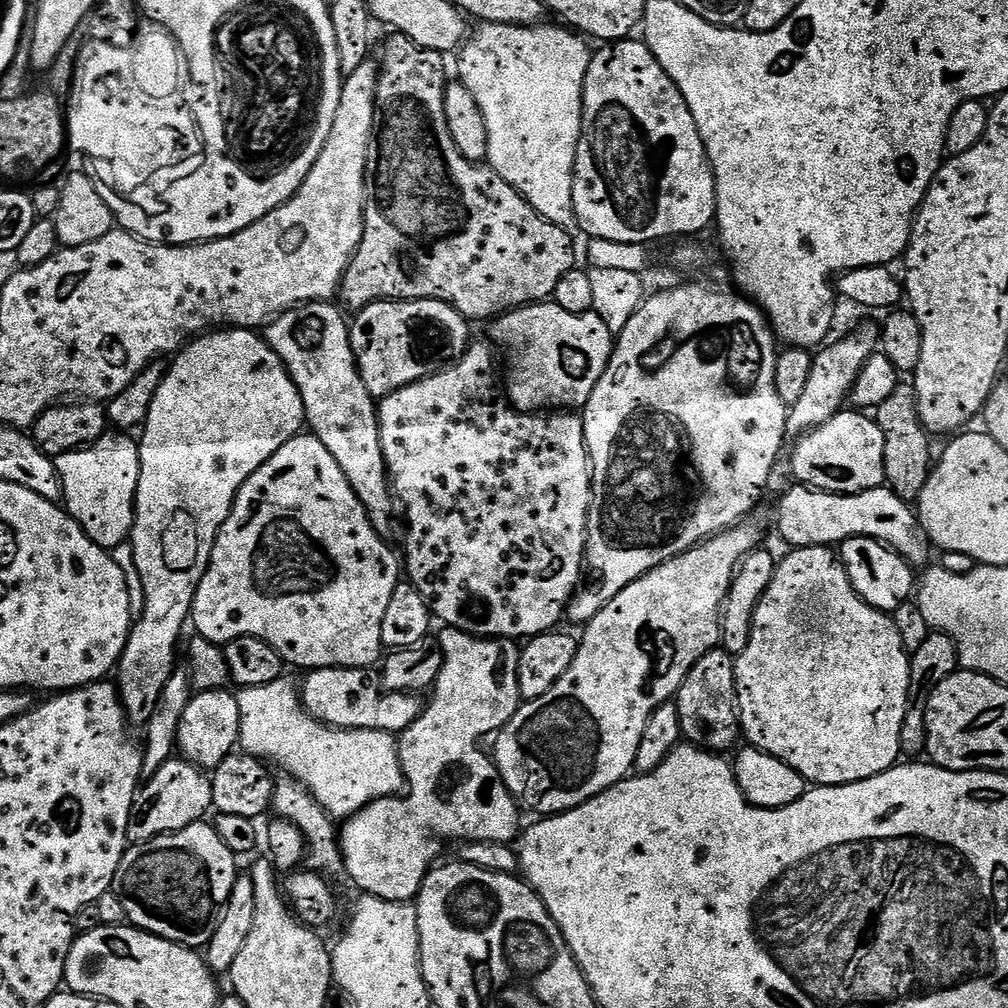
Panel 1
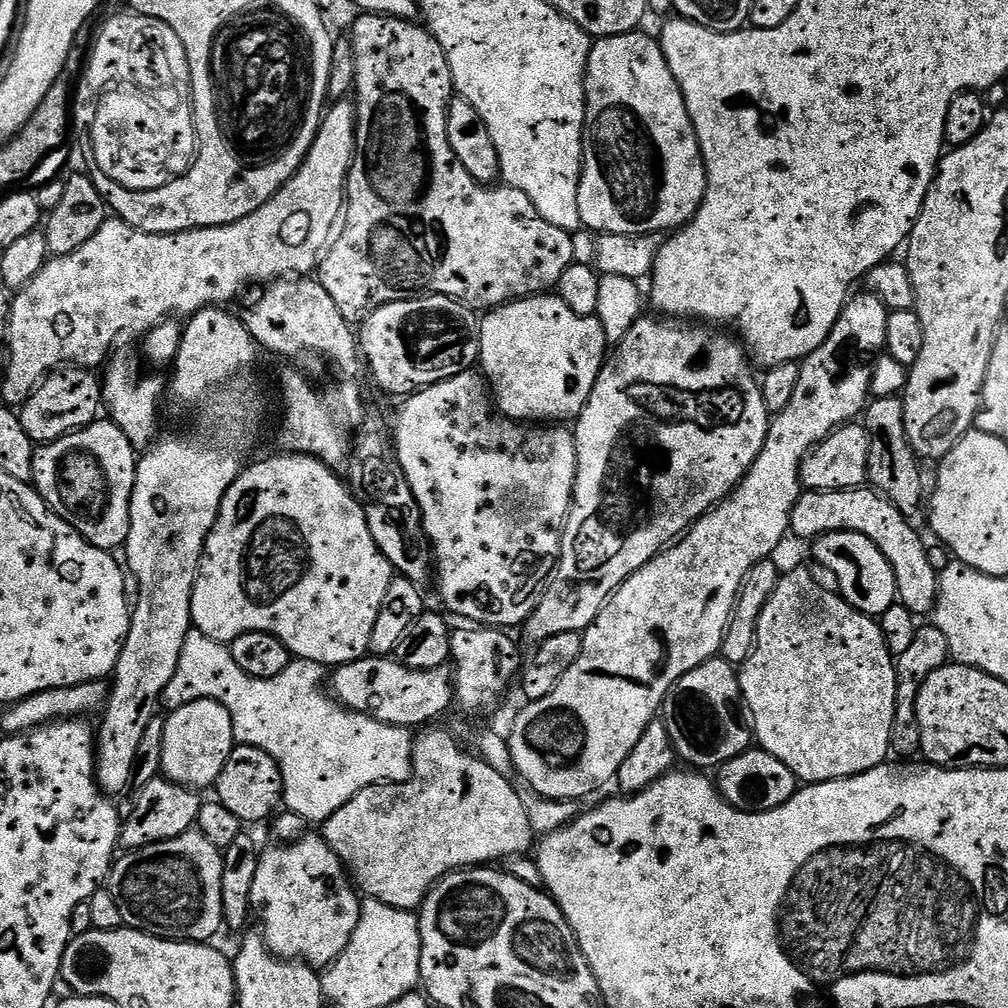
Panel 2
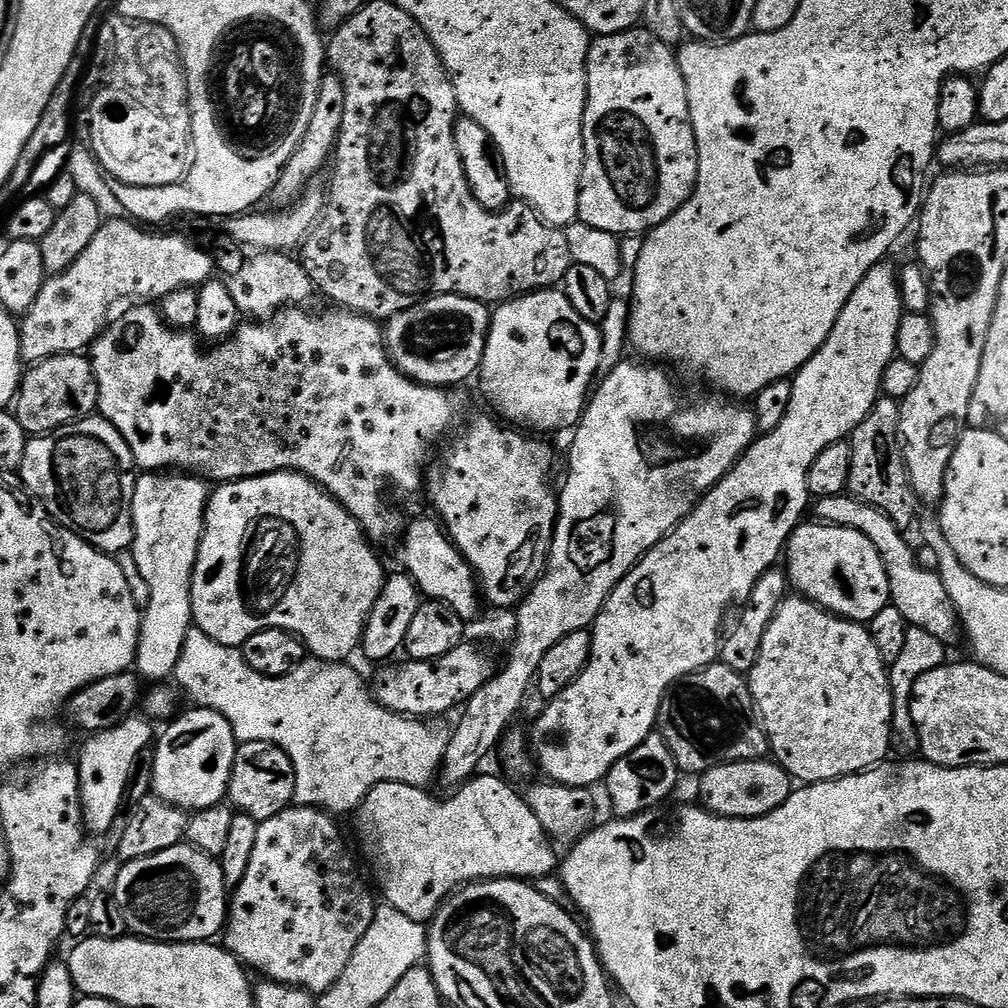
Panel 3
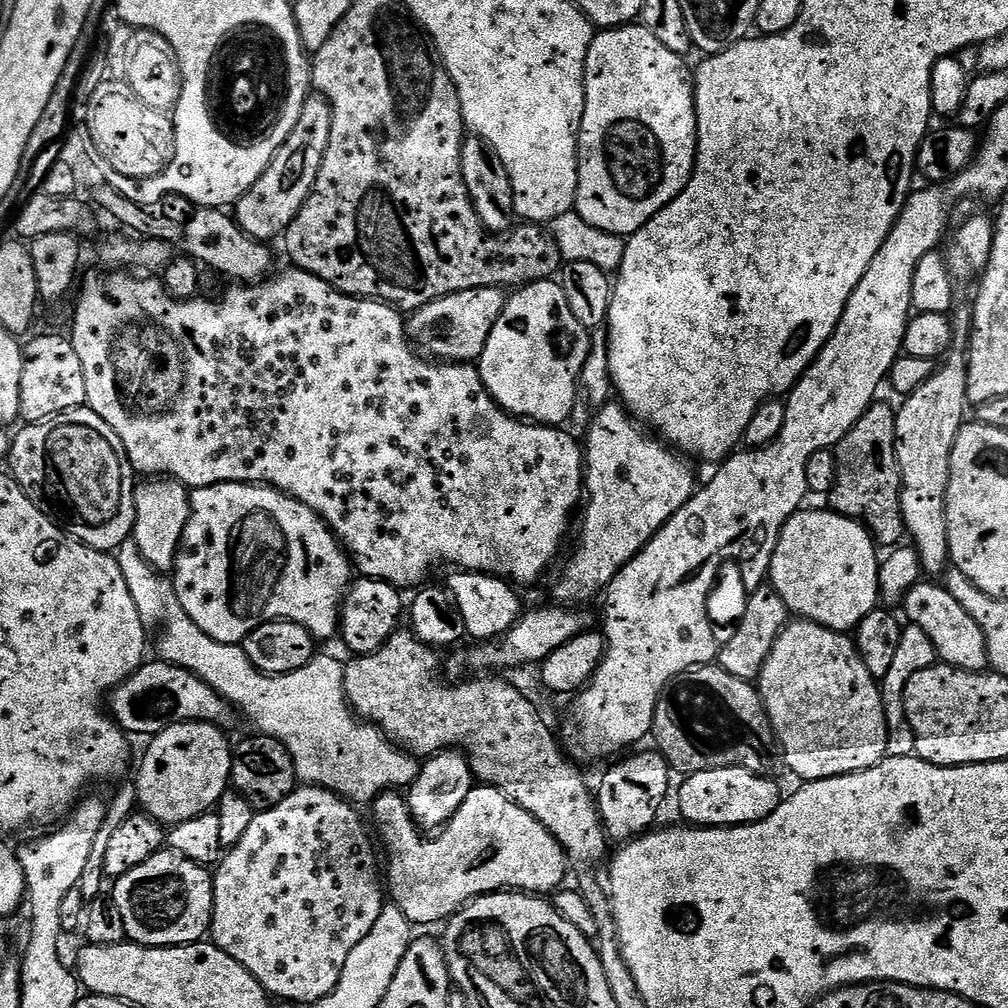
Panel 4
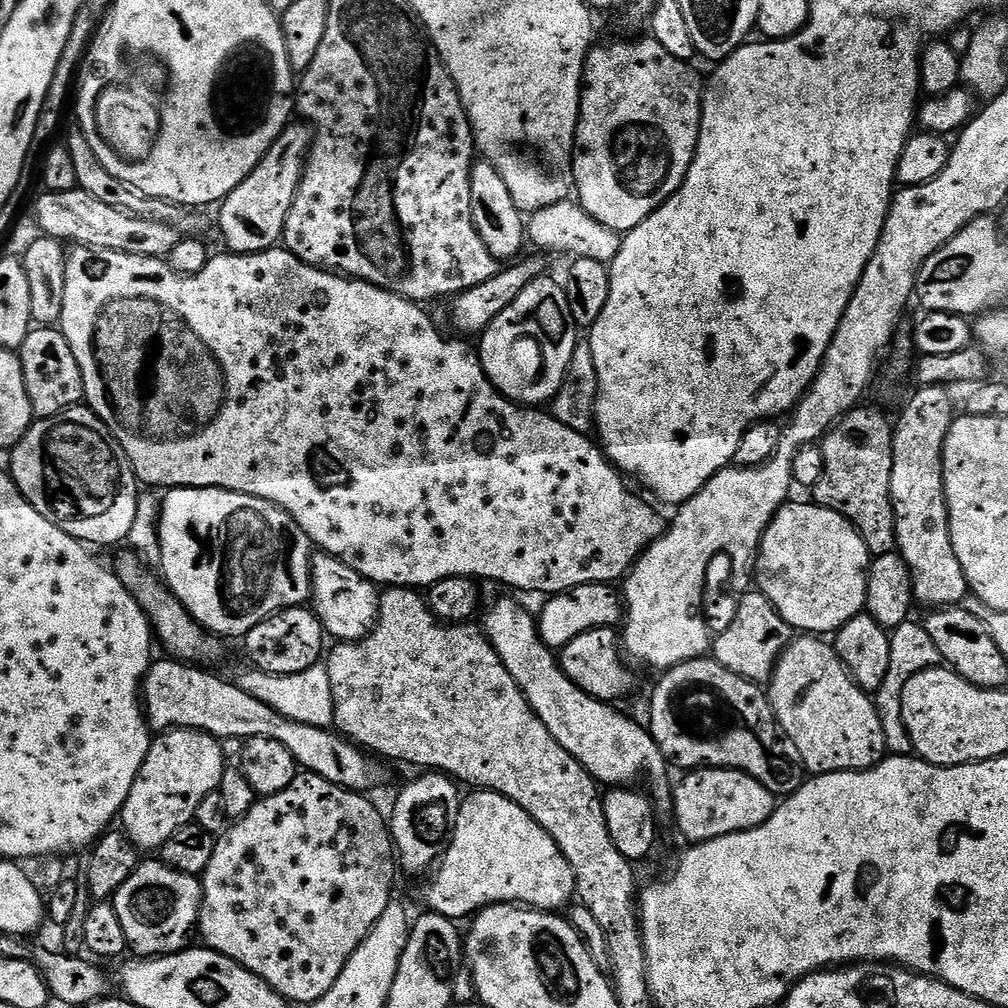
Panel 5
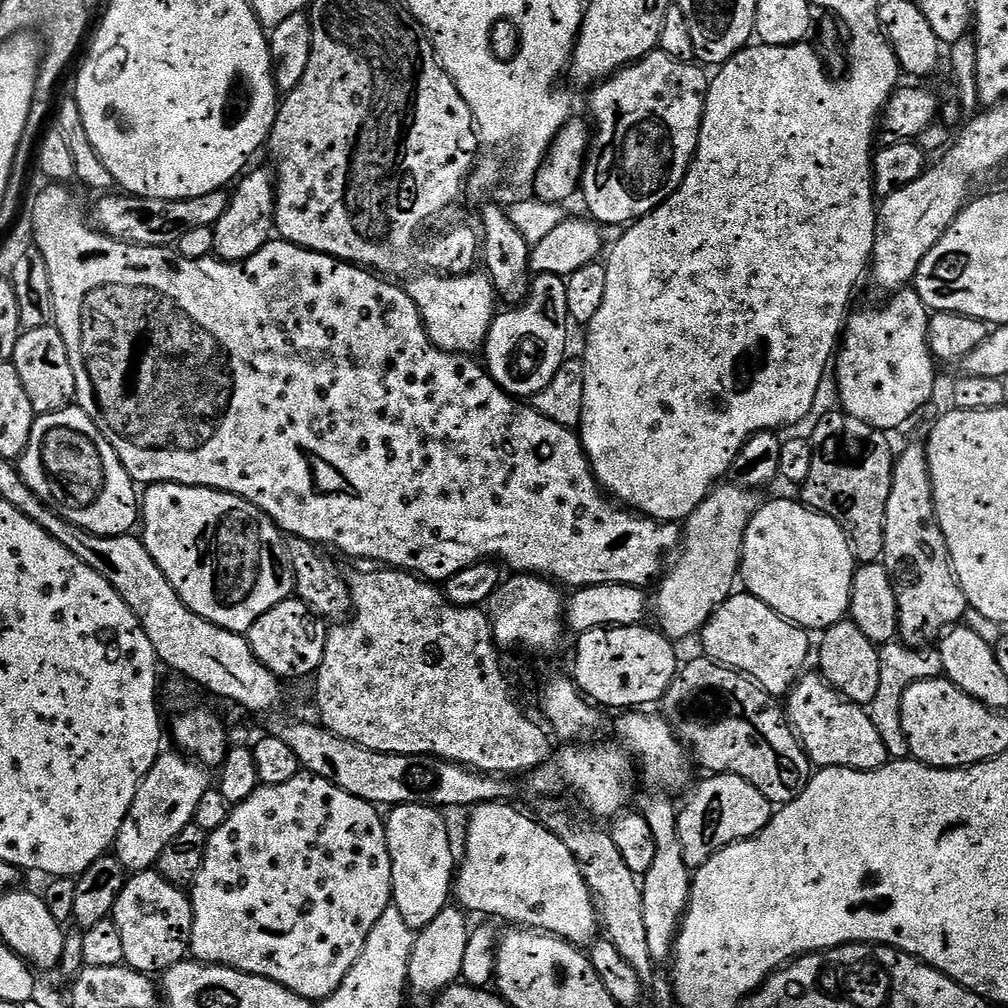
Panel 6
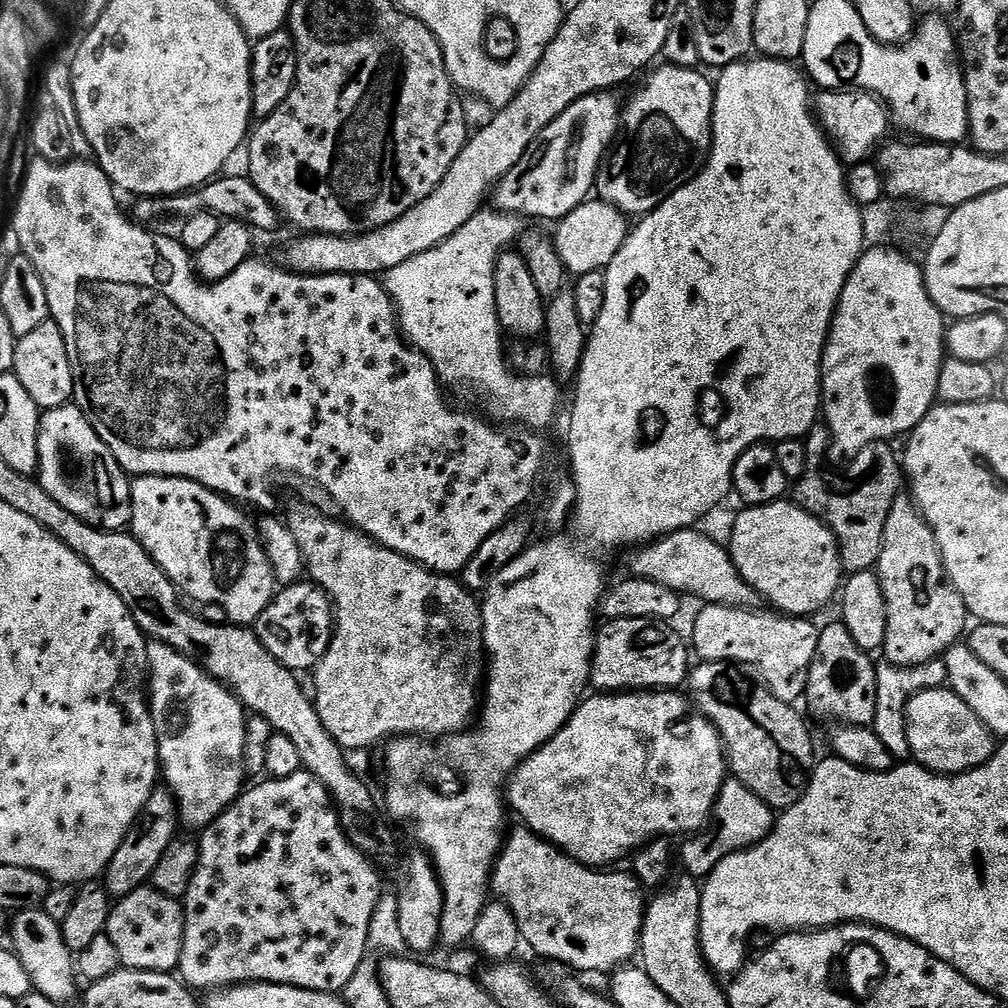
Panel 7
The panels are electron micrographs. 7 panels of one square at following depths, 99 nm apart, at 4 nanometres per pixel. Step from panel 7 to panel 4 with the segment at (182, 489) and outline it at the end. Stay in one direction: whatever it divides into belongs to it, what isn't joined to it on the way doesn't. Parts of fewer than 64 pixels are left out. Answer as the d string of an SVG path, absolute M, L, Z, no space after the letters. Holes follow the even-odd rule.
M215 484L209 488L198 488L191 493L192 512L188 515L184 537L180 540L180 551L176 553L174 565L174 583L178 602L190 614L193 622L202 629L210 638L227 644L240 644L254 629L271 620L289 620L304 627L312 639L317 642L328 640L337 635L340 626L340 609L344 603L345 595L354 580L354 565L349 553L345 551L336 535L332 533L328 523L324 521L310 506L295 500L276 488L269 488L258 484Z

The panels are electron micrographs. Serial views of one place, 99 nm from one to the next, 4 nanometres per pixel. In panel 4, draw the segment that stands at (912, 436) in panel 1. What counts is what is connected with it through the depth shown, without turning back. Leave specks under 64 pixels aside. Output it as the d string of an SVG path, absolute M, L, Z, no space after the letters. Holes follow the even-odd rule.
M873 402L864 411L864 416L858 418L855 426L840 439L840 443L834 449L836 457L836 477L831 492L827 493L831 511L839 516L848 516L857 520L868 529L873 540L881 549L892 550L905 539L906 529L902 518L902 506L900 505L900 467L896 457L896 413L895 407L888 404Z

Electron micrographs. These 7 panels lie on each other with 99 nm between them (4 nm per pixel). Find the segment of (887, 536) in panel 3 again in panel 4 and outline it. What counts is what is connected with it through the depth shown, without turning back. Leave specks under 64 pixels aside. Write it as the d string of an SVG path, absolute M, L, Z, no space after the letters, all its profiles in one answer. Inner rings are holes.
M919 582L905 594L902 608L908 617L907 623L922 626L934 642L937 657L951 668L961 668L967 672L983 672L989 667L986 638L982 634L982 626L962 610L962 605L954 599L954 594L948 592L947 587L940 588L936 582Z

